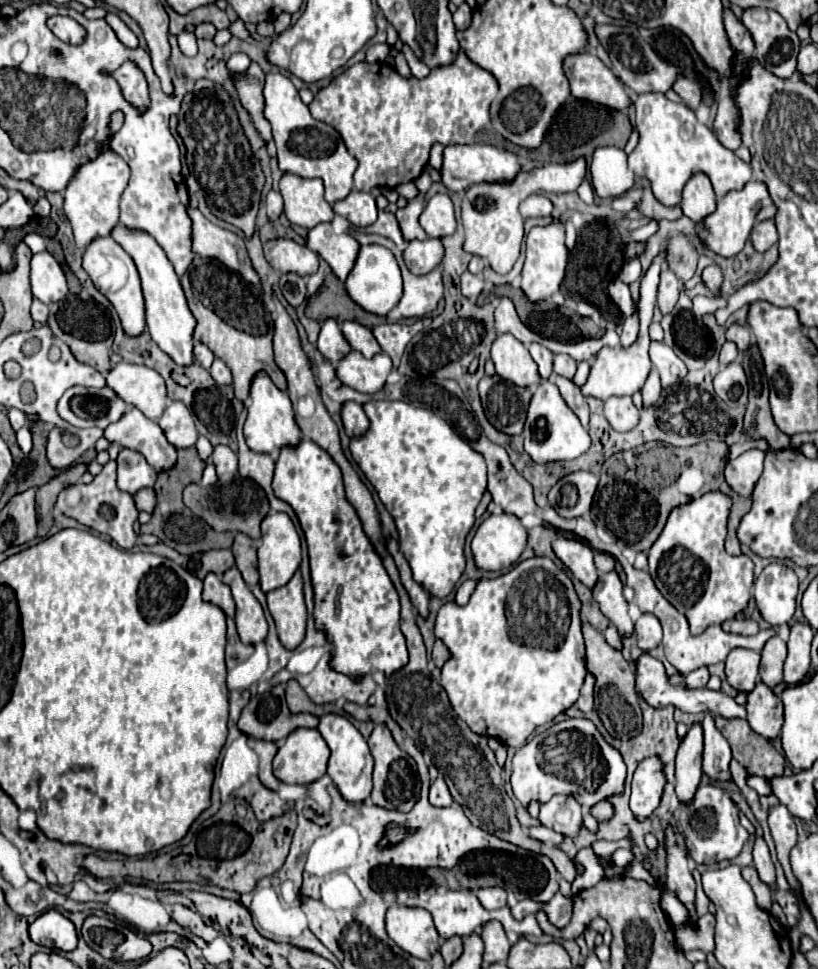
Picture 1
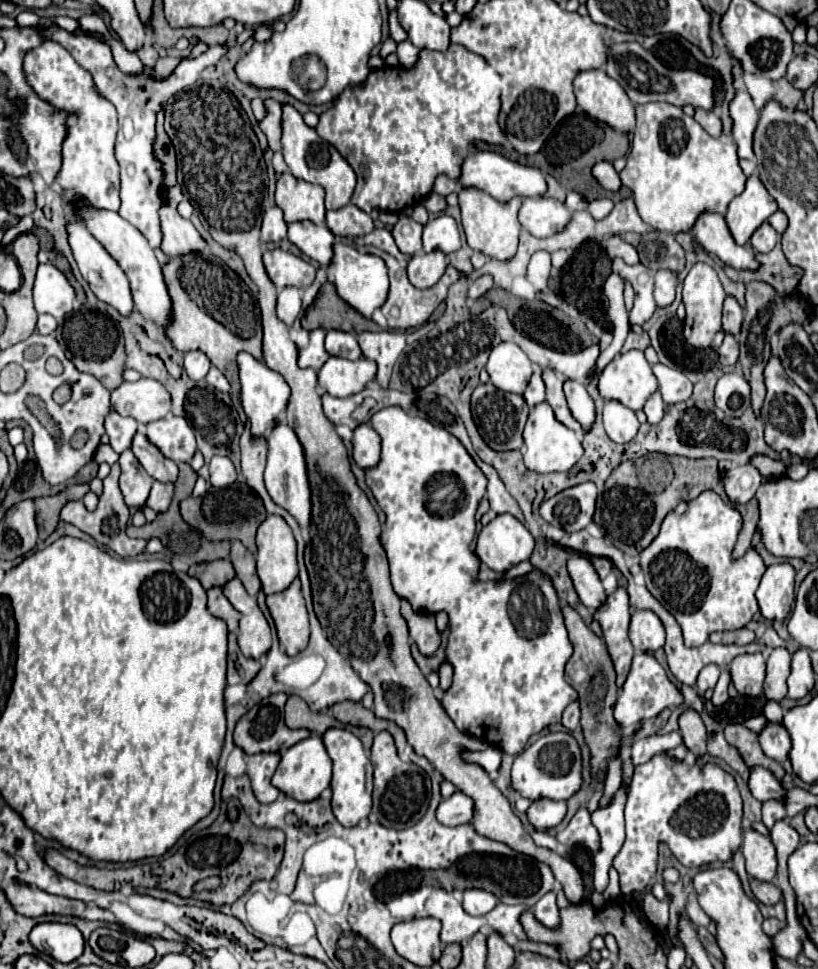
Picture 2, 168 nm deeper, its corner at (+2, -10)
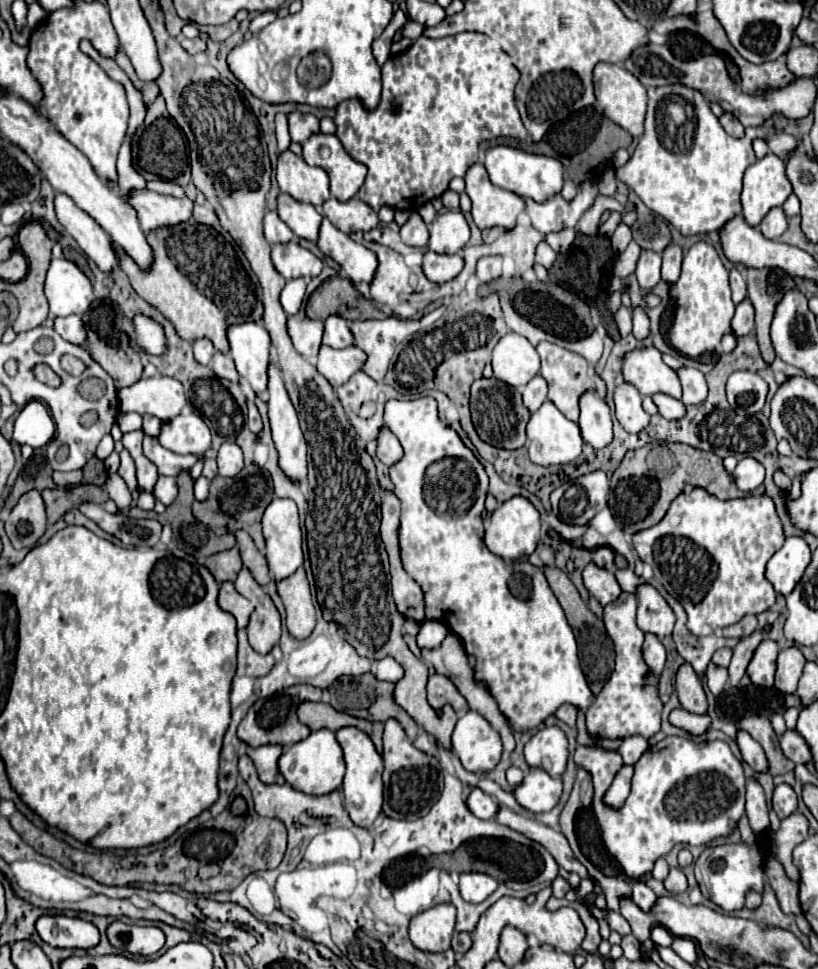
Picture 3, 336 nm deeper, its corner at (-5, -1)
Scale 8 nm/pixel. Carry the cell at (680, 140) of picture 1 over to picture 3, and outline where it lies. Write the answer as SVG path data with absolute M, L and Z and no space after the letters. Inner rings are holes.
M667 85L667 87L649 87L647 93L649 93L649 105L645 117L645 133L639 139L635 153L631 155L627 165L617 169L617 179L623 181L629 189L633 189L653 213L665 217L683 235L719 231L725 221L741 213L739 195L743 185L743 173L749 165L757 161L751 143L757 137L765 137L767 127L751 127L741 139L737 139L723 131L719 119L711 113L707 101L701 97L699 91L683 85ZM659 133L679 133L679 139L673 143L673 151L669 151L661 143Z

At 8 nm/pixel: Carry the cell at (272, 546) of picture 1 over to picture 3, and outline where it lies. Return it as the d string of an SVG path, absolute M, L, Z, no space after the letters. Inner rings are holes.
M275 497L269 503L263 515L263 537L269 549L269 571L275 581L287 579L303 565L303 539L295 501Z

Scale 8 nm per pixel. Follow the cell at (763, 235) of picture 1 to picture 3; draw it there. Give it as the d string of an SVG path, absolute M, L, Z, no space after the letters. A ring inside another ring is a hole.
M781 207L771 209L771 213L767 213L767 217L761 221L759 229L767 239L779 239L787 231L787 217L783 209Z

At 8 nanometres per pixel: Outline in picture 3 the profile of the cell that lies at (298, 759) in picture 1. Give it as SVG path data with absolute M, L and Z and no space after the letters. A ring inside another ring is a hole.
M319 729L319 731L313 731L307 739L295 745L287 745L279 759L279 771L293 789L309 795L325 795L341 787L341 781L345 775L345 763L343 763L343 751L335 739L335 733L329 729Z

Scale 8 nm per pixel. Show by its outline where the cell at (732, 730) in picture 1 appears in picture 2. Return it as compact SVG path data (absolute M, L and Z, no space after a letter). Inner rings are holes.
M730 724L730 726L726 726L724 734L726 734L728 744L732 744L732 746L738 748L738 752L742 754L746 766L762 764L762 766L768 768L778 780L784 778L784 768L782 768L782 764L776 762L776 760L772 760L772 758L768 758L768 756L762 752L756 732L748 730L748 728L742 726L742 724Z

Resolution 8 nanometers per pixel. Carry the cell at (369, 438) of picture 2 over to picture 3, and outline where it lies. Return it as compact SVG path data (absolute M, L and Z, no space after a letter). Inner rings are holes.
M383 427L379 431L379 437L377 437L377 457L385 465L393 465L393 463L397 463L401 459L401 455L403 455L401 443L397 441L397 437L387 427Z

